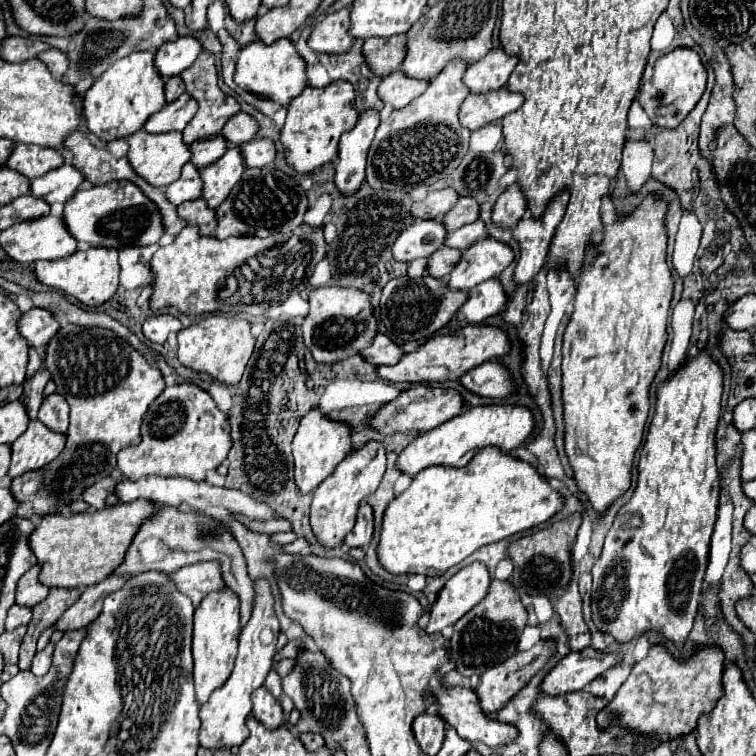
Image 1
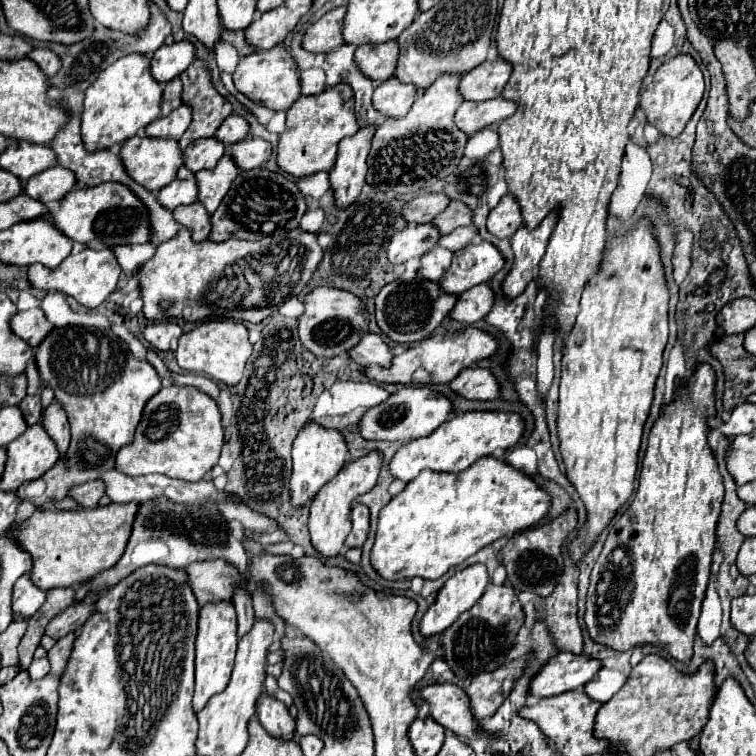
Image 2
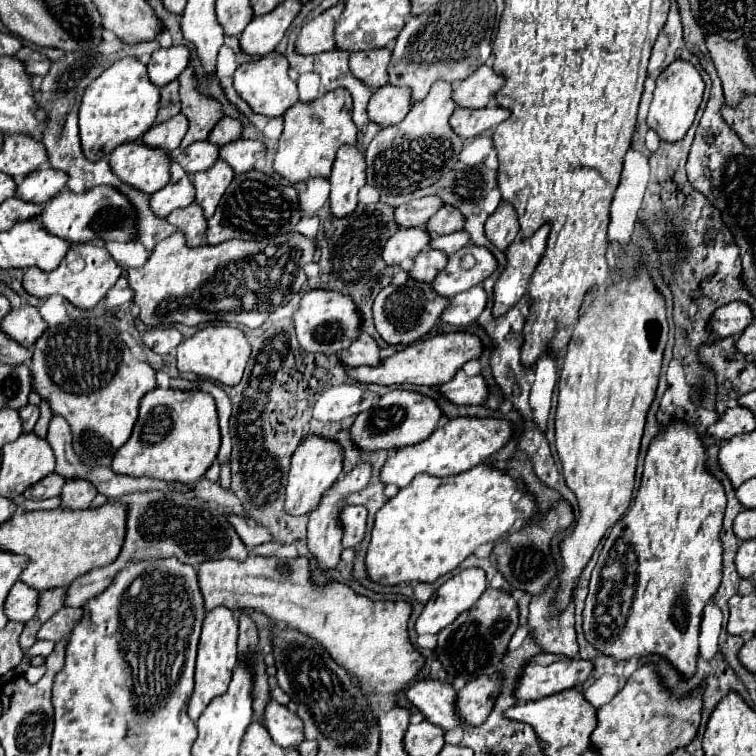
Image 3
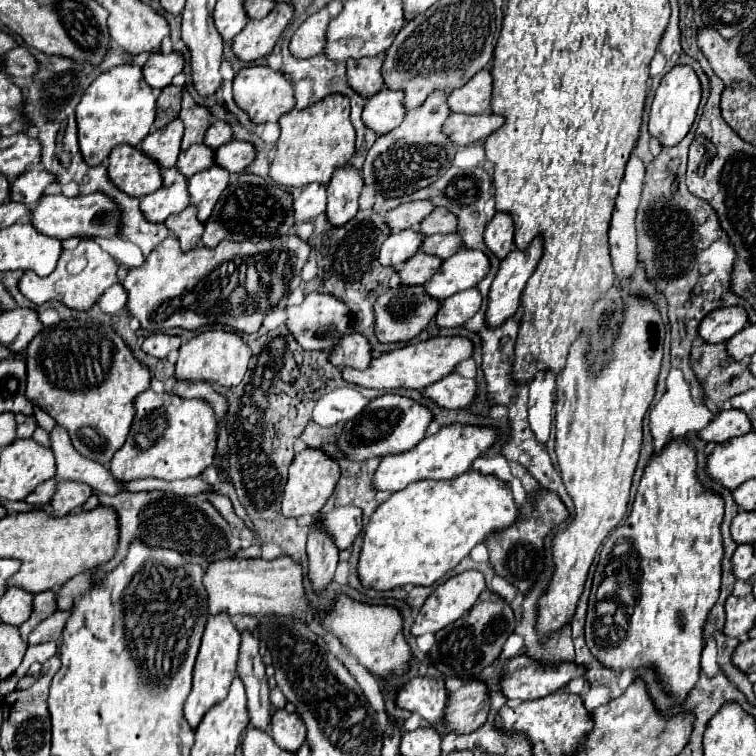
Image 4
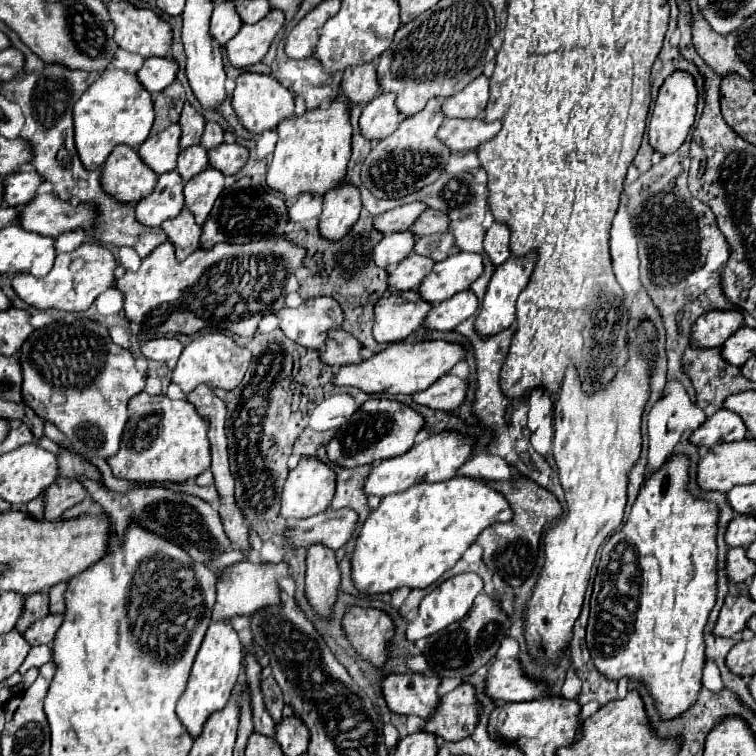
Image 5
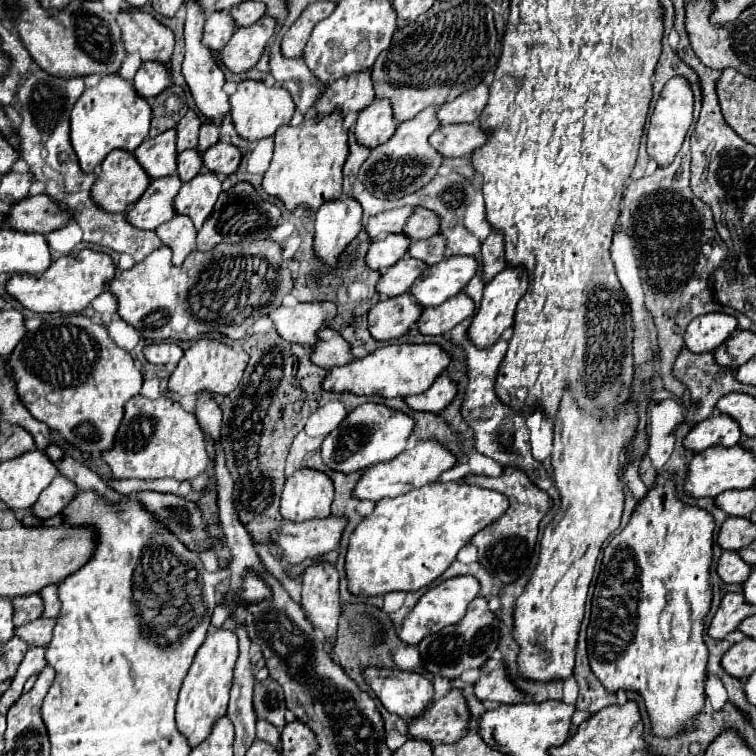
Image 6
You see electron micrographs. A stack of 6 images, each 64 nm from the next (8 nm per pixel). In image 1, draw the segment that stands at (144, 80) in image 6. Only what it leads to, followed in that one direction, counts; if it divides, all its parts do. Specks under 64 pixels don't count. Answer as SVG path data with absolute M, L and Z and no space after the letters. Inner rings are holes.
M178 36L172 42L166 42L156 52L156 68L164 78L182 74L182 70L190 68L198 54L202 52L202 44L194 36Z

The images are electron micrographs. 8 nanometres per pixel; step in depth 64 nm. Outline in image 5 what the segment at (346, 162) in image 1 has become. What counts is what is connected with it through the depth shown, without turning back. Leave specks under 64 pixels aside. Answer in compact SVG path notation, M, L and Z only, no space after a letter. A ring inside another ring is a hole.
M340 182L324 194L324 210L320 216L322 236L328 240L342 238L360 216L360 190L350 182Z

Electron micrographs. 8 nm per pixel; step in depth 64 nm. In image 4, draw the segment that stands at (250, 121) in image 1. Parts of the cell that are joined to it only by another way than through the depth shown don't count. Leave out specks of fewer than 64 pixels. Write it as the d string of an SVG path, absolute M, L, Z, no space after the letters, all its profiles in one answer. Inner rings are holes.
M216 120L216 122L210 124L210 128L208 128L208 132L206 132L206 136L204 136L204 144L216 150L216 148L220 148L222 144L230 142L232 138L234 138L232 126L230 126L228 122L224 122L224 120Z

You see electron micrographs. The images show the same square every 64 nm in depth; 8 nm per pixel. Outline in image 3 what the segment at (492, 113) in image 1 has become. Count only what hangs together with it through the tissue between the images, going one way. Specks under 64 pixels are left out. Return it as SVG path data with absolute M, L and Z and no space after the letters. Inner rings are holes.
M486 106L482 110L456 108L450 118L450 126L462 138L474 138L474 136L486 132L488 128L498 126L506 118L510 118L510 110L506 110L502 106Z

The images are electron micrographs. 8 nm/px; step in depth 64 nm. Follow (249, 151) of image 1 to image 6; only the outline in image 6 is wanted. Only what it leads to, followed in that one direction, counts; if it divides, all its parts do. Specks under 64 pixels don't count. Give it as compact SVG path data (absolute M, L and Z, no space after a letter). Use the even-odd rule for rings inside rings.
M218 142L214 144L212 148L208 148L204 154L202 154L202 160L204 160L204 166L216 174L226 174L230 176L232 172L238 170L240 162L242 162L242 152L238 146L234 144L224 144L224 142Z

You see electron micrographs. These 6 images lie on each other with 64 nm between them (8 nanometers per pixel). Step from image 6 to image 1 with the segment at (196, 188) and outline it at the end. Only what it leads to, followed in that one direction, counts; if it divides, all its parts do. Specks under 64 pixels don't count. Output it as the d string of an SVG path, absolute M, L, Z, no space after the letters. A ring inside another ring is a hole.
M238 146L230 148L218 162L206 166L200 170L200 176L204 180L202 198L210 208L218 208L222 200L230 194L242 172L246 170L242 150Z

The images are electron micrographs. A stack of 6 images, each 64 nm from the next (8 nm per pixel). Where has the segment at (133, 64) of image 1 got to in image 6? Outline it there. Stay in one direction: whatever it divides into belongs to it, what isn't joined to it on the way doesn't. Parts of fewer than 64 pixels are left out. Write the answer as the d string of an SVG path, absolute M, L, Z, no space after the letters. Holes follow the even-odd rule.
M120 74L104 76L96 86L86 88L70 114L70 140L84 172L94 172L102 160L114 150L136 150L150 132L152 108Z

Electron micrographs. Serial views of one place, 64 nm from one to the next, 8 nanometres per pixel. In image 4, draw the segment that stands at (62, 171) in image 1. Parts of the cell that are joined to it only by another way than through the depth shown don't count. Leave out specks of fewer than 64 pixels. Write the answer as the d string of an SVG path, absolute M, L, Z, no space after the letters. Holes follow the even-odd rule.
M28 170L12 182L10 198L22 202L26 206L34 206L42 196L44 188L54 184L54 174L46 174L46 170Z

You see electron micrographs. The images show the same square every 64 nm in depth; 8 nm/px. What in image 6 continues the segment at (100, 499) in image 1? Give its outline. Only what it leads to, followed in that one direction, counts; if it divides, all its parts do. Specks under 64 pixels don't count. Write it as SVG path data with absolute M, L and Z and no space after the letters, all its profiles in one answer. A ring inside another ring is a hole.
M58 474L52 480L52 484L40 494L38 502L34 504L34 514L40 516L42 520L50 520L56 514L60 514L64 506L68 506L76 494L78 494L78 488L74 486L74 482Z

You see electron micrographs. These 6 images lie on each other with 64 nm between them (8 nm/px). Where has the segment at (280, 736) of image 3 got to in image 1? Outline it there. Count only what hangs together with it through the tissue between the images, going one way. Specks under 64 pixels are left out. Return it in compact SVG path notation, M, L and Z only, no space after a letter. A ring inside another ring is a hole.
M258 688L254 694L252 694L252 716L256 720L260 720L264 726L270 726L270 728L276 728L280 724L284 724L284 714L282 714L282 706L280 702L270 696L268 690L264 688Z

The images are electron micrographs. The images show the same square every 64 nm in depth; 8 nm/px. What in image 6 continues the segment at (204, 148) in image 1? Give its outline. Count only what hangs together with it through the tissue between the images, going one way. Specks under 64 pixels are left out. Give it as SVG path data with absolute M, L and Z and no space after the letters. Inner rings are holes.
M184 150L178 154L178 176L182 182L192 180L202 170L202 152L200 150Z

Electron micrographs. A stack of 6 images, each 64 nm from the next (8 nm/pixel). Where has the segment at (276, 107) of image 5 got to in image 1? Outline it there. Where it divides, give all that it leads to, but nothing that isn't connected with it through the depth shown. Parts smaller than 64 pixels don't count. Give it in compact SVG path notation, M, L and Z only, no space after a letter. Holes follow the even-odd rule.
M280 38L272 44L264 44L260 40L254 40L252 44L246 44L236 60L236 74L234 82L248 92L260 94L264 98L272 98L286 106L292 98L296 98L306 88L306 62L296 50L296 44L290 38Z

